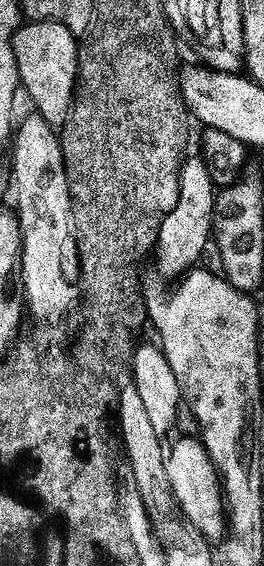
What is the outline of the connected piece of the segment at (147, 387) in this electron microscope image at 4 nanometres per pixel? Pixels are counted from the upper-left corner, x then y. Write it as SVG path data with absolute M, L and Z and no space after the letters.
M138 343L131 353L133 376L131 383L139 390L139 398L143 398L143 406L147 406L147 414L151 417L151 427L163 443L163 470L167 470L167 478L171 482L171 490L175 494L181 512L210 541L220 541L227 532L227 513L221 490L221 478L216 466L211 462L204 444L196 435L173 436L173 423L177 420L177 407L183 401L179 382L175 382L175 374L171 374L171 366L161 353L156 343Z

